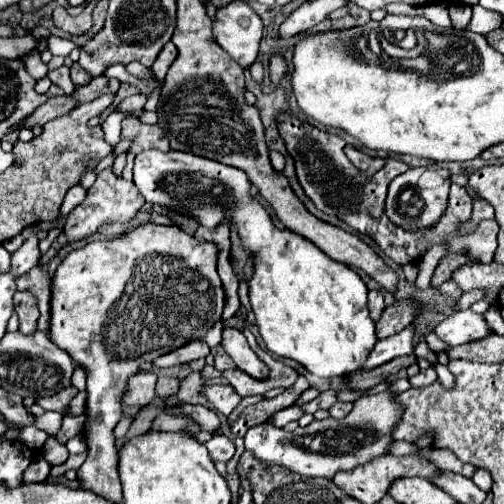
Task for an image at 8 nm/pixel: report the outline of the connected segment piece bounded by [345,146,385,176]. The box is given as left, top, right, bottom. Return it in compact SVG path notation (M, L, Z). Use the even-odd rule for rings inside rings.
M345 146L345 154L347 158L355 164L355 168L359 168L359 172L363 172L363 176L373 176L375 172L379 172L385 164L385 160L381 158L371 158L359 150L355 150L353 146Z

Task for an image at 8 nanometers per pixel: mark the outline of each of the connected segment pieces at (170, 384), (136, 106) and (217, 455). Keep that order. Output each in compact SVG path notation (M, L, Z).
M159 376L157 380L157 386L155 386L155 394L157 396L173 396L177 394L179 390L179 380L177 378L171 378L171 376Z
M137 94L137 96L129 96L129 98L123 98L119 104L117 104L117 112L139 112L143 110L143 104L145 104L145 96L143 94Z
M213 436L207 444L207 450L211 454L213 460L221 460L221 462L227 462L233 454L235 454L235 444L233 440L229 440L227 436Z

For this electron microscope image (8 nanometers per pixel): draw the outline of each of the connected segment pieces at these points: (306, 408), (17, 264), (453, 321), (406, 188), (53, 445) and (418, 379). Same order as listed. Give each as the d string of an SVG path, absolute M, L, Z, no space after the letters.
M325 390L325 392L321 392L315 400L303 404L303 412L313 414L313 412L319 410L319 408L325 408L325 410L327 410L327 408L331 408L335 402L337 402L337 390Z
M31 234L29 240L11 256L11 274L13 276L21 276L25 272L29 272L31 268L37 266L39 262L39 248L37 248L37 236Z
M473 310L455 312L455 314L447 316L435 328L435 334L449 346L457 346L457 344L465 344L465 342L483 338L483 336L487 336L487 332L491 332L491 330L487 328L483 314L475 314Z
M409 168L407 172L399 174L391 184L389 184L389 194L387 194L387 204L385 212L389 220L401 228L421 228L421 226L431 226L443 210L447 208L447 196L449 196L449 186L451 180L445 178L445 182L437 188L419 188L419 178L427 168Z
M47 438L43 458L45 458L51 466L55 466L55 464L63 464L63 462L67 460L67 456L69 456L69 452L67 452L67 448L65 448L63 444L59 444L55 438Z
M427 368L427 370L421 370L417 376L413 376L413 378L409 378L409 382L411 382L411 386L413 388L421 388L421 386L429 386L429 384L433 384L437 380L437 372L433 370L433 368Z

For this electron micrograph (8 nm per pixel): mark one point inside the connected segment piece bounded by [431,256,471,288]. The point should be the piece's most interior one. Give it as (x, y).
(443, 271)

